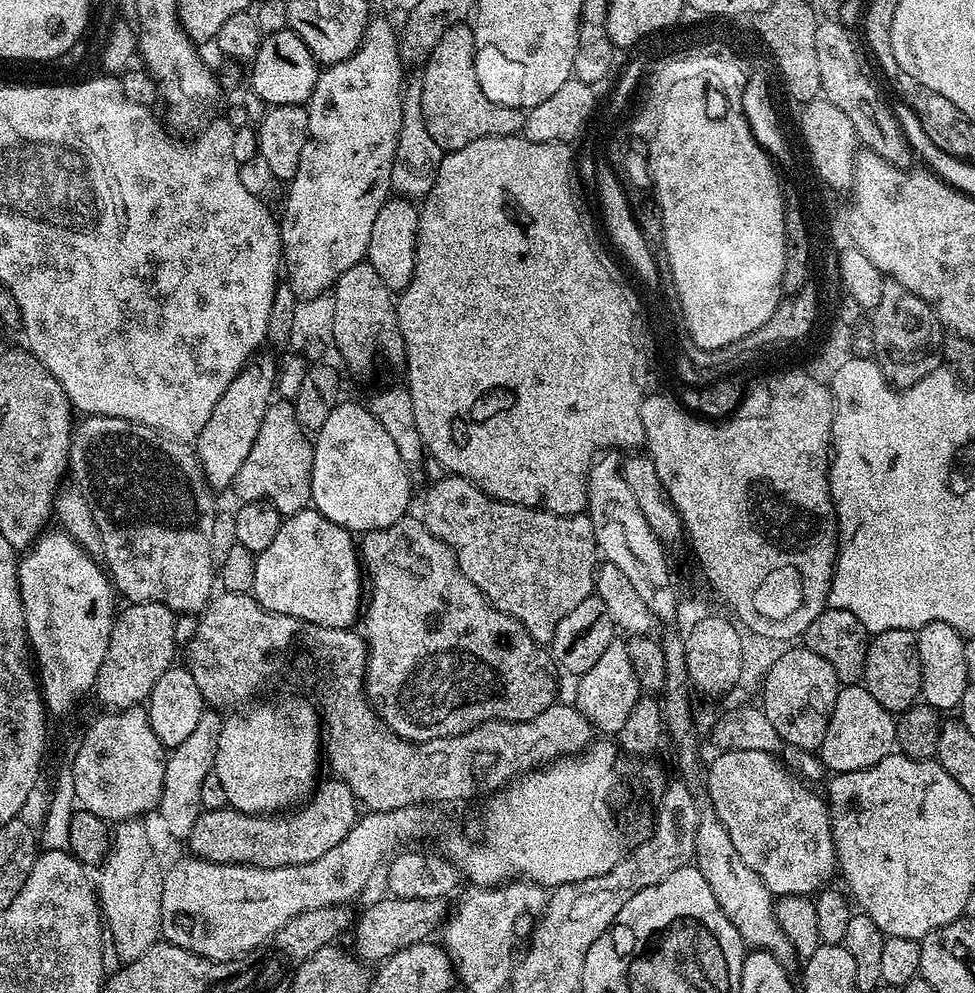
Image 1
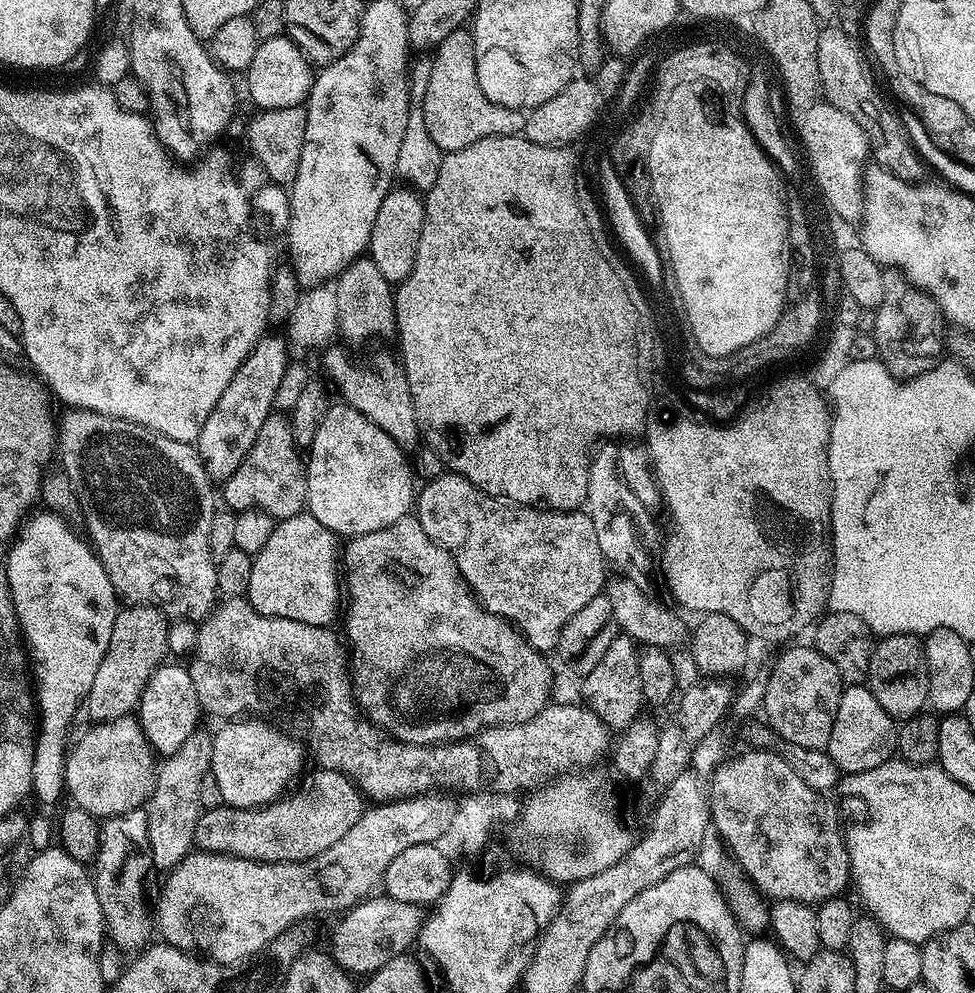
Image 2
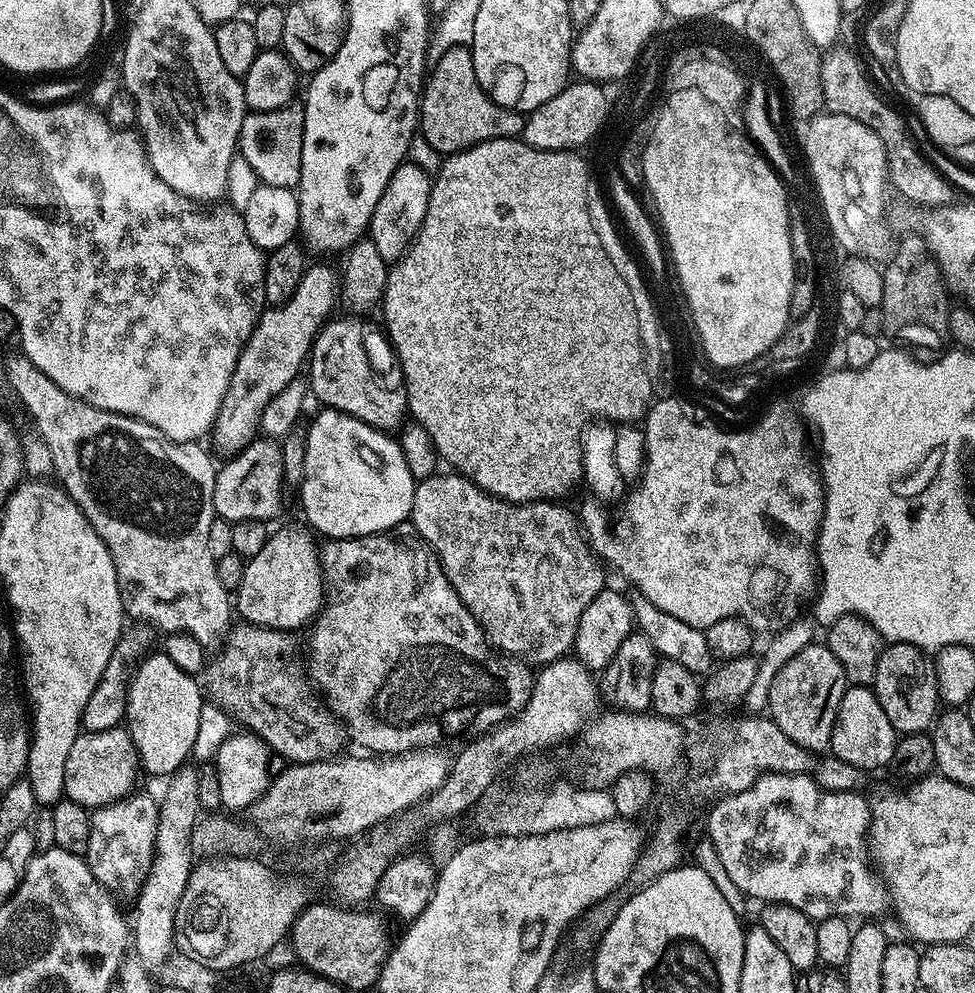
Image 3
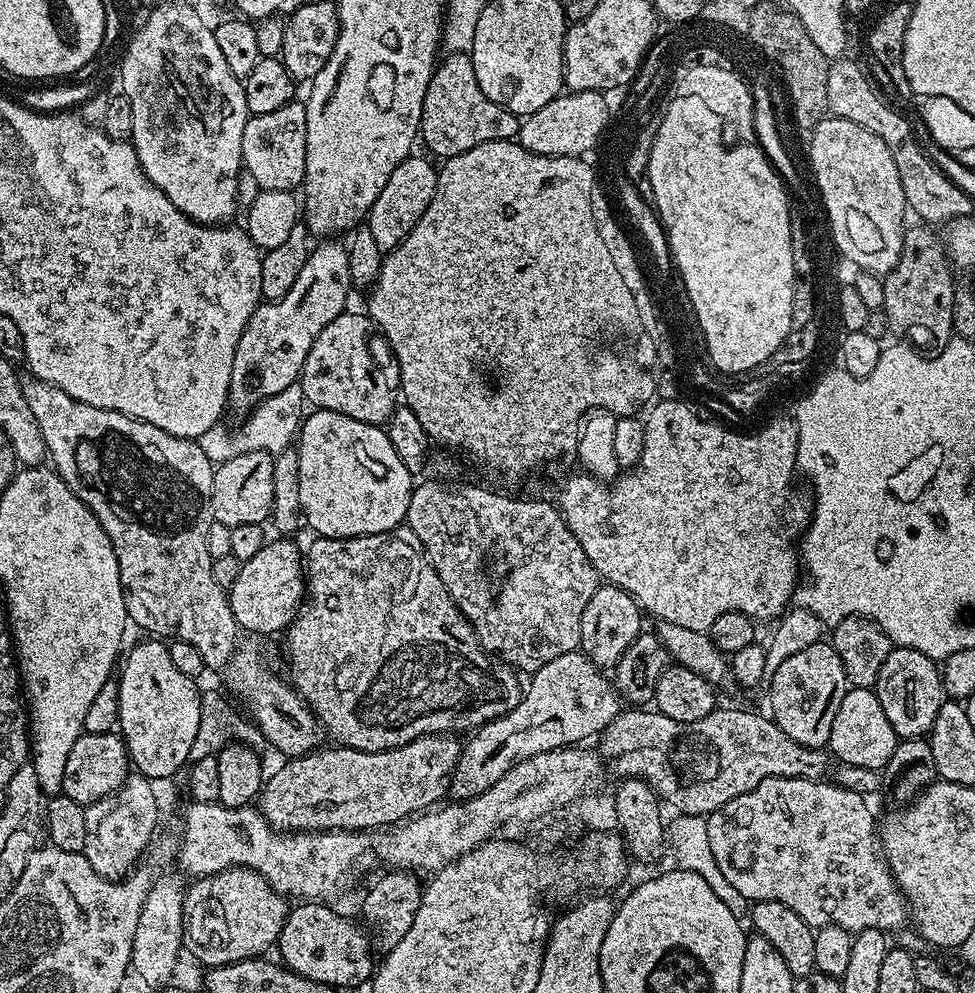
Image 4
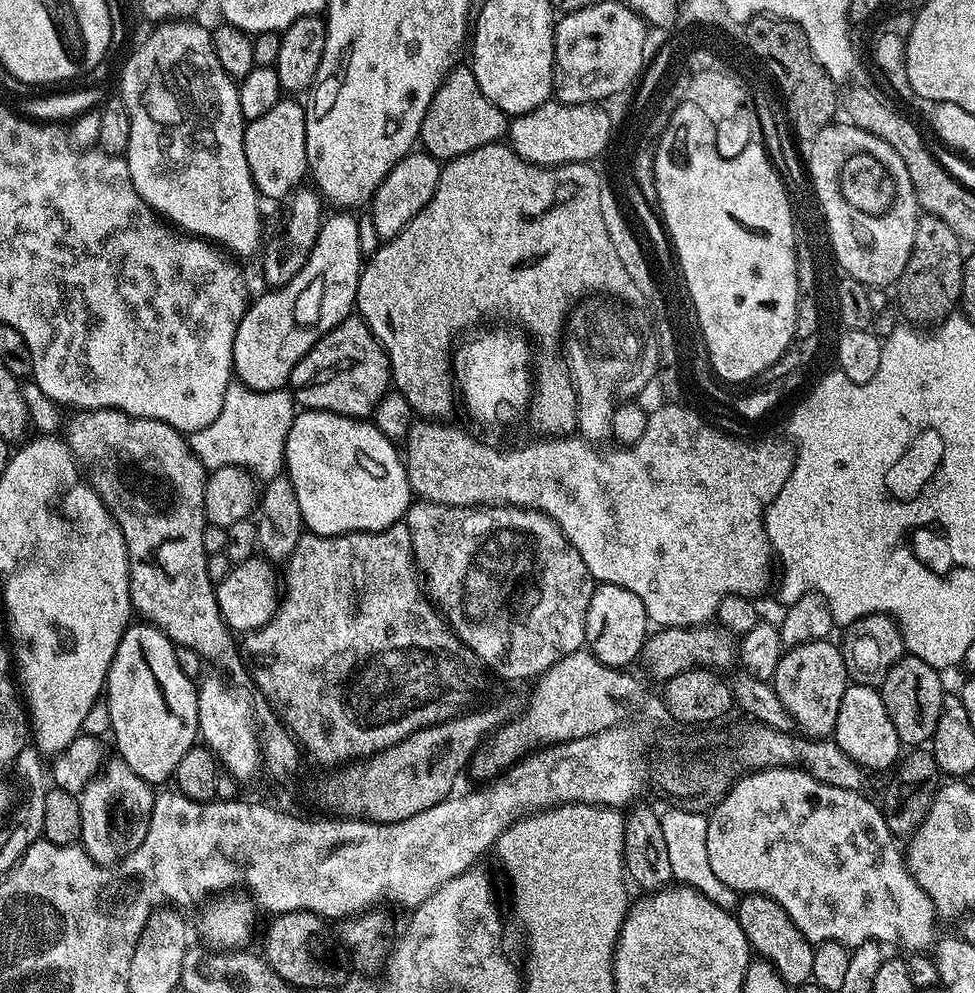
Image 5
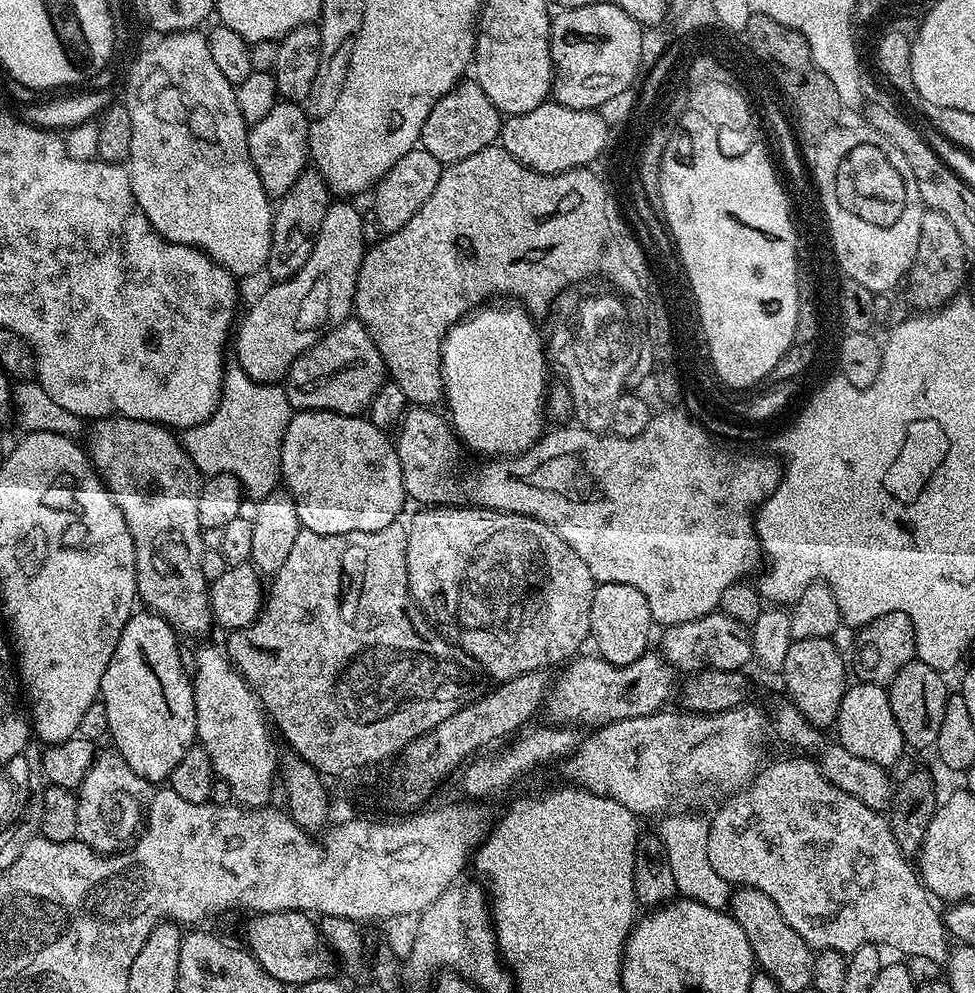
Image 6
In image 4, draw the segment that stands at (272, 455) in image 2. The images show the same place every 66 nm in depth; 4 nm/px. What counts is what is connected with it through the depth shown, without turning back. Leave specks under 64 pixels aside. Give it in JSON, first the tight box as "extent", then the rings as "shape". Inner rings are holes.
{"extent":[210,452,275,526],"shape":[[[243,452],[222,464],[215,465],[210,490],[212,519],[226,526],[264,524],[272,515],[274,506],[275,459],[267,452]]]}

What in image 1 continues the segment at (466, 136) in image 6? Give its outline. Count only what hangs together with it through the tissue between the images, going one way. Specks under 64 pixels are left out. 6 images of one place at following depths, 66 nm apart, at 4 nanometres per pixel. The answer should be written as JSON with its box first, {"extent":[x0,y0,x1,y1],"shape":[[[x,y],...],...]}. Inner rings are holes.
{"extent":[421,23,525,152],"shape":[[[467,23],[451,25],[438,39],[438,44],[422,65],[421,80],[426,130],[430,130],[430,138],[434,138],[440,148],[457,152],[478,138],[523,133],[525,113],[521,109],[503,108],[482,94],[476,73],[476,43]]]}

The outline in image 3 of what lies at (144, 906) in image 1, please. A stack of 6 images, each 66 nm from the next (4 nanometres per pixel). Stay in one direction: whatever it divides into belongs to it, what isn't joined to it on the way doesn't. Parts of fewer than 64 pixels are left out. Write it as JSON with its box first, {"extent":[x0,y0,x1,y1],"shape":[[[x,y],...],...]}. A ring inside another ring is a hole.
{"extent":[86,796,160,901],"shape":[[[125,796],[123,800],[107,804],[91,813],[90,846],[86,853],[88,869],[117,901],[135,901],[136,895],[150,874],[152,855],[156,852],[156,826],[160,806],[157,797]]]}

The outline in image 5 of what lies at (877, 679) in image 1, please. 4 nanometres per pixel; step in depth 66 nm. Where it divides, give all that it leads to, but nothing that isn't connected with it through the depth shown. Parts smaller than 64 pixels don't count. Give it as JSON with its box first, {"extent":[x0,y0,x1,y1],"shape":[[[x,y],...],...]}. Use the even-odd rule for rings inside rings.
{"extent":[878,654,946,746],"shape":[[[905,654],[894,666],[890,666],[890,674],[886,674],[878,691],[886,706],[886,714],[890,714],[890,722],[894,722],[894,730],[898,730],[901,745],[924,746],[931,741],[946,695],[940,676],[937,669],[911,654]]]}

